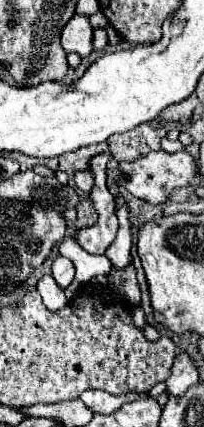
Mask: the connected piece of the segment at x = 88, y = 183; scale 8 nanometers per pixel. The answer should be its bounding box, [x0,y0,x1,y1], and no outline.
[73,171,93,193]

